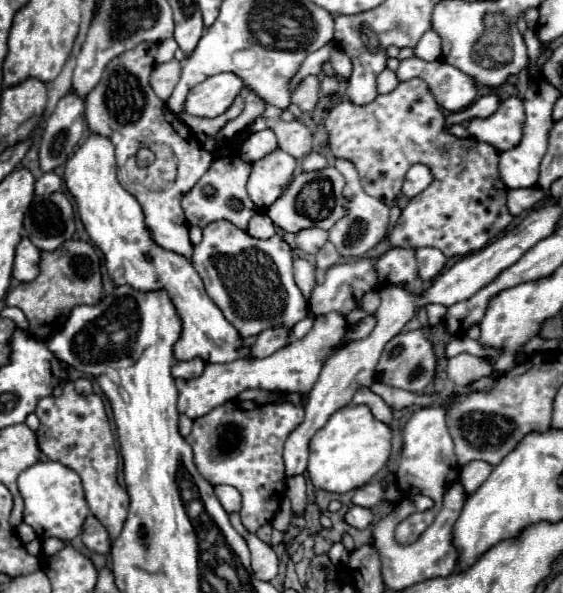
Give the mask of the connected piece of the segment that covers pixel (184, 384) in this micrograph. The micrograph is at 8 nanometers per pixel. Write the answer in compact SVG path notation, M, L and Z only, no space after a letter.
M327 313L313 317L313 329L303 339L293 339L283 349L273 353L267 359L251 361L251 359L235 359L231 363L207 363L205 371L195 379L175 379L179 391L179 413L185 413L189 419L207 415L215 405L223 405L223 401L235 399L245 389L269 389L281 393L301 393L307 395L315 377L319 377L319 369L323 361L343 345L343 333L347 331L347 321L341 313Z

